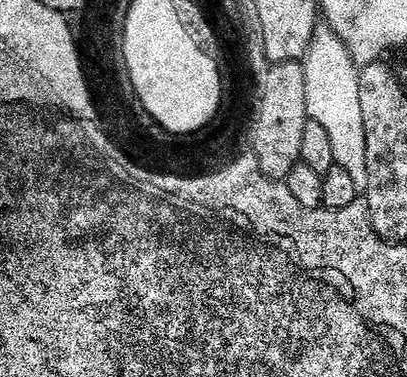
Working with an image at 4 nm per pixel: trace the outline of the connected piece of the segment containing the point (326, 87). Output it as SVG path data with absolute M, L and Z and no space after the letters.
M322 29L317 32L314 42L304 60L306 79L308 81L308 103L310 118L326 128L333 149L335 149L336 164L343 166L352 174L360 189L369 188L368 153L366 152L366 125L364 113L360 107L360 68L354 63L349 49L342 43L341 38L331 29Z

